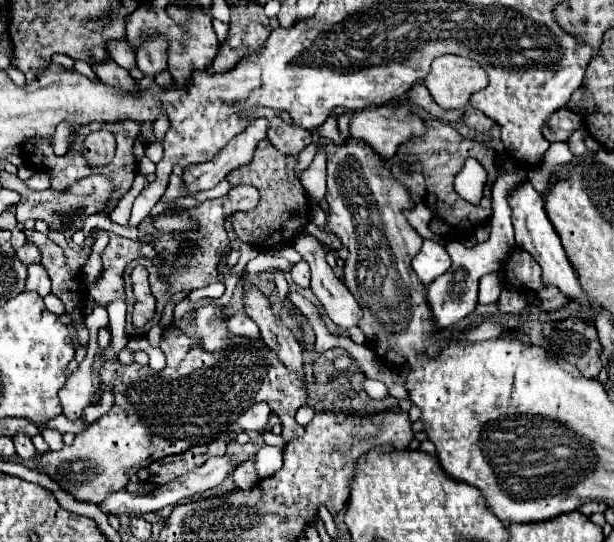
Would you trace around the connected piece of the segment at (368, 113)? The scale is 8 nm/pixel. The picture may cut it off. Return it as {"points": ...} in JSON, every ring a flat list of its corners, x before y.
{"points":[[374,106,374,108,364,108,364,110,348,110,344,114,350,116,350,136,354,140,368,144,384,160,390,160,396,154,400,142,406,142,412,136,424,134,422,118,416,114,410,114,404,106,396,106,396,108,394,106]]}

